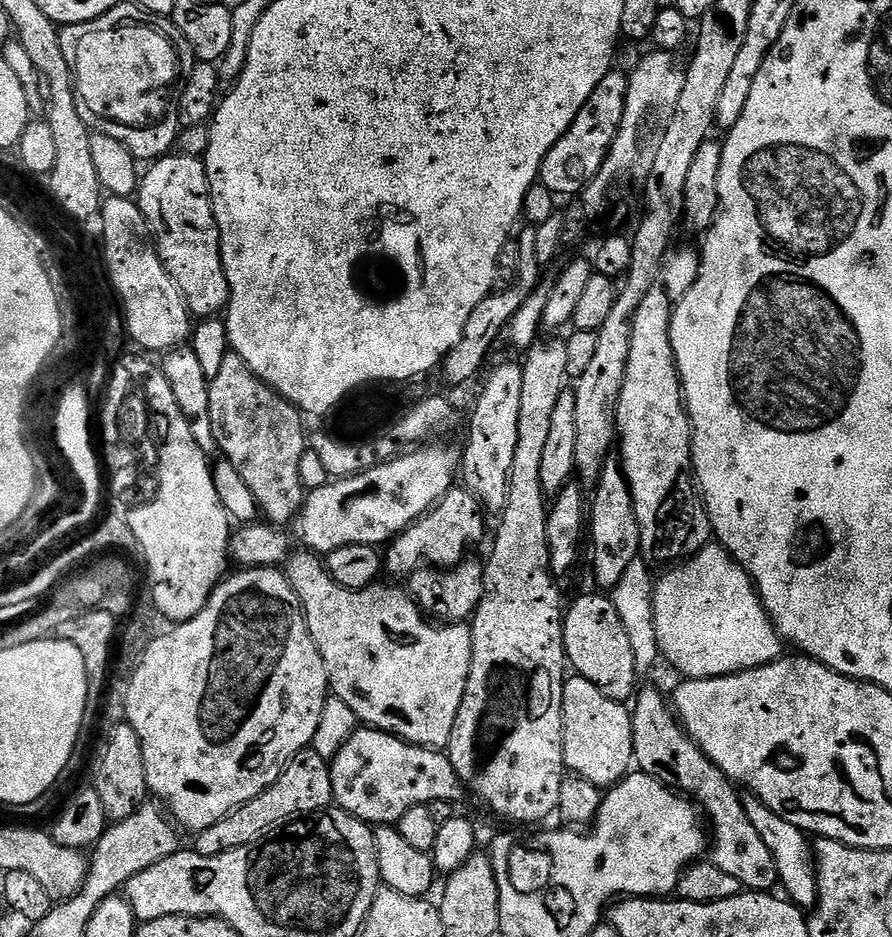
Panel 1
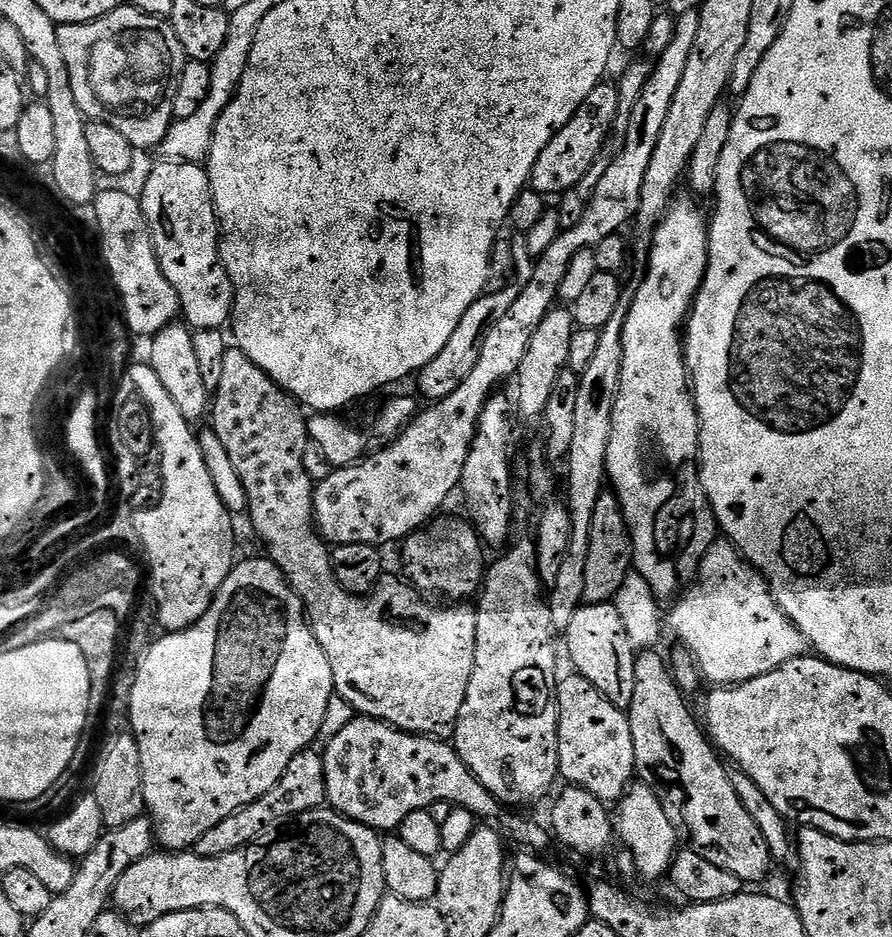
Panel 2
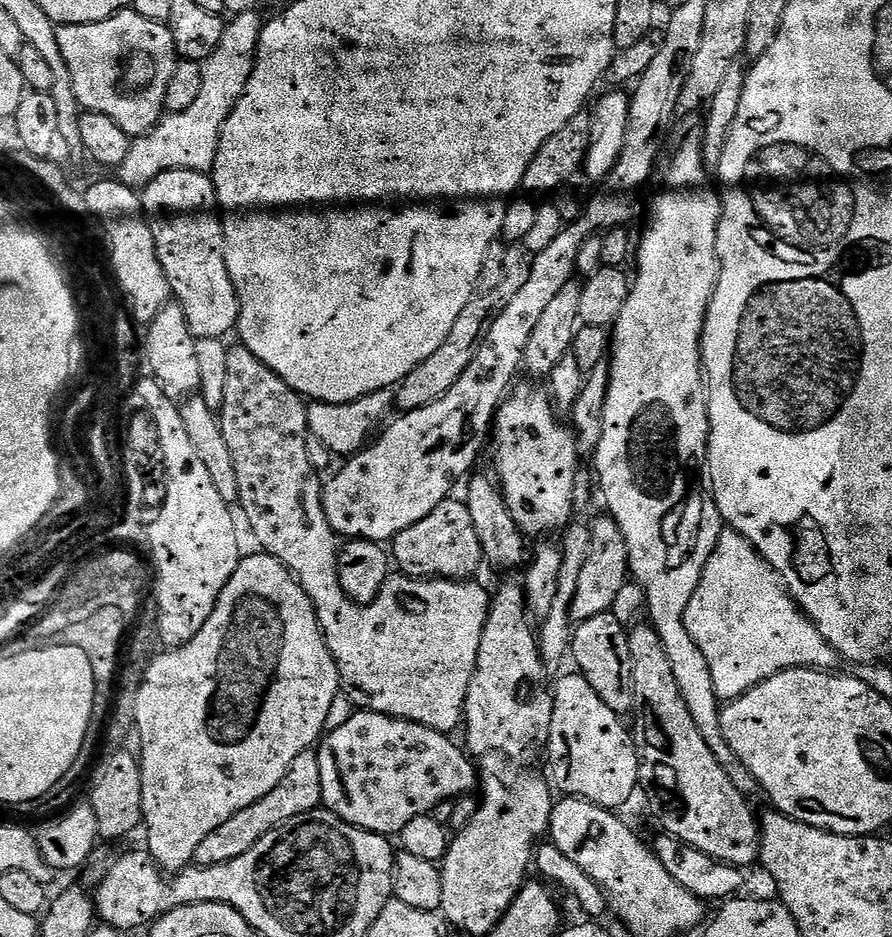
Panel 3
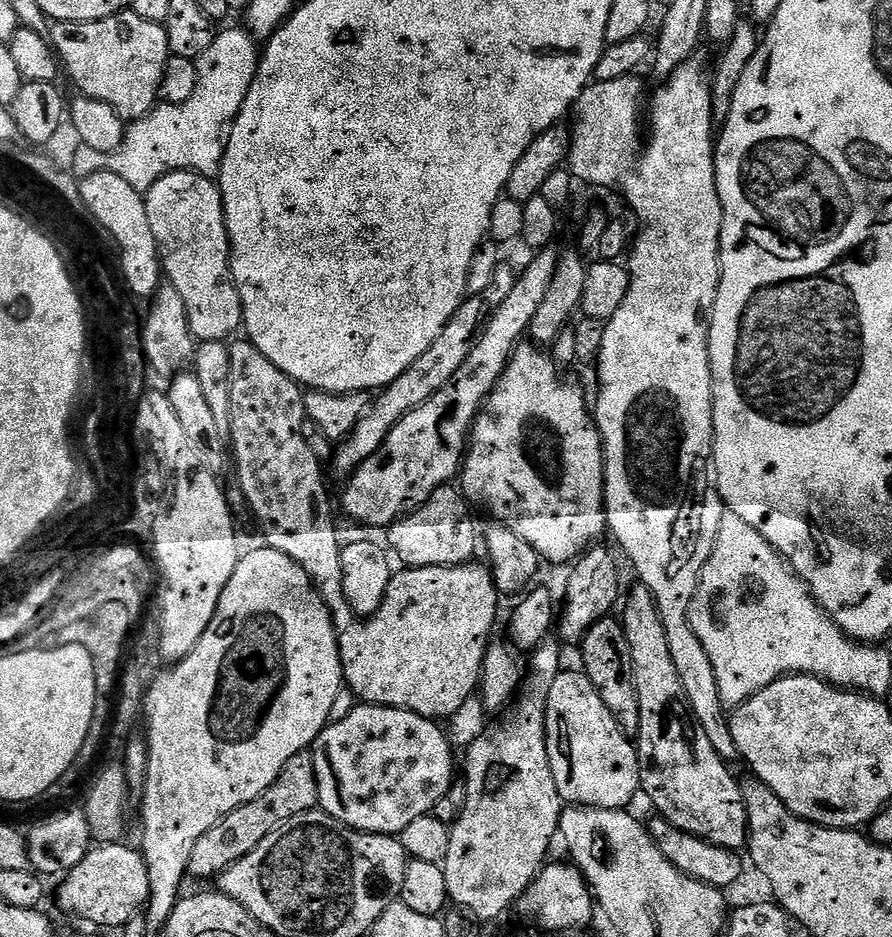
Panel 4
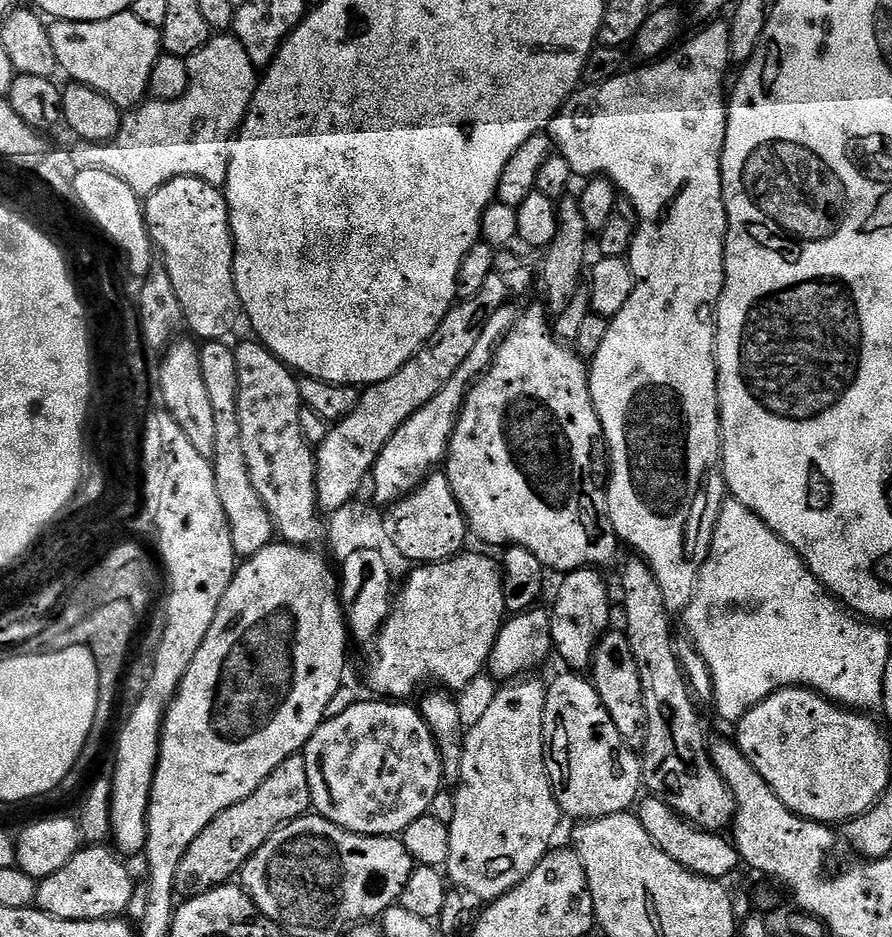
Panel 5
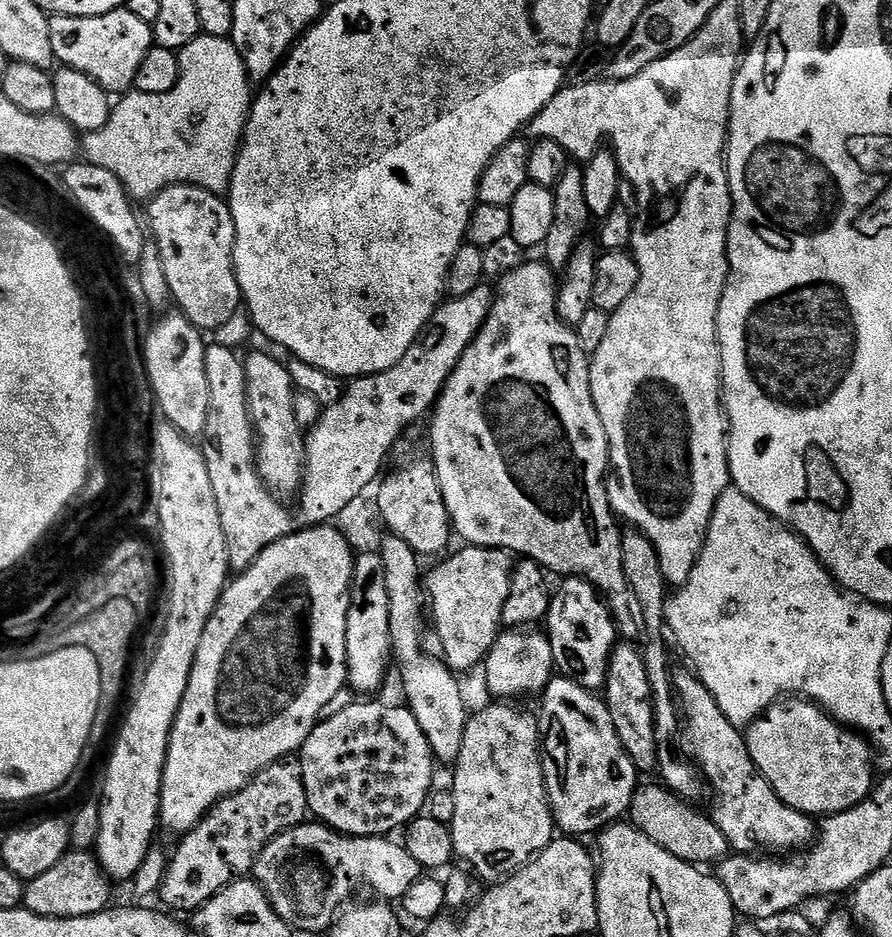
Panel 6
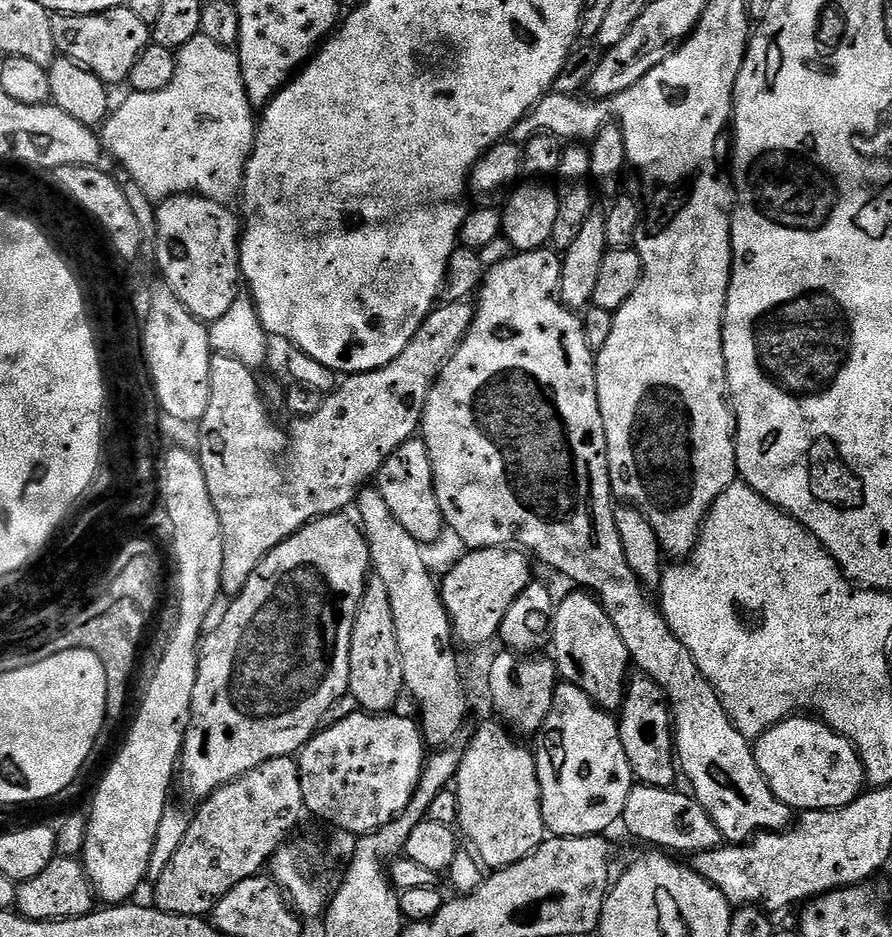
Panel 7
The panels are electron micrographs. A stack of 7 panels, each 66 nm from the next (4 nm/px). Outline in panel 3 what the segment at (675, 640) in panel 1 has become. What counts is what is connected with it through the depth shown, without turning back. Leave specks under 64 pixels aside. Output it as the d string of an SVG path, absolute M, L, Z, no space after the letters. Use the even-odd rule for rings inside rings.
M731 530L721 531L716 543L716 549L712 551L706 566L702 570L702 578L698 582L698 590L694 590L694 594L690 598L690 606L686 606L684 625L686 630L690 630L690 638L694 638L694 642L698 642L698 650L702 650L702 654L706 654L706 662L710 662L710 674L714 674L714 690L722 702L738 699L738 697L746 694L754 686L761 684L766 678L770 678L779 672L785 672L787 668L819 668L821 670L828 670L835 665L832 663L837 663L838 660L836 651L832 648L831 644L824 641L822 634L816 629L816 625L800 611L800 605L792 599L792 595L784 587L783 579L772 571L771 566L760 557L756 547L745 536Z

